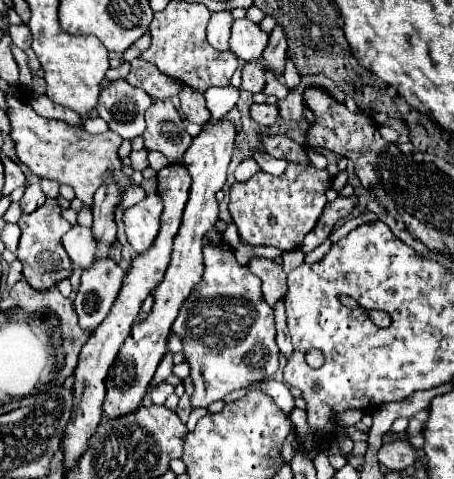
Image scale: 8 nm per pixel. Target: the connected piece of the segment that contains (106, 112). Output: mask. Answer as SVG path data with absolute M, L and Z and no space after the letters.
M123 80L111 82L101 90L95 112L117 132L123 140L131 140L145 132L145 110L151 106L149 94Z

